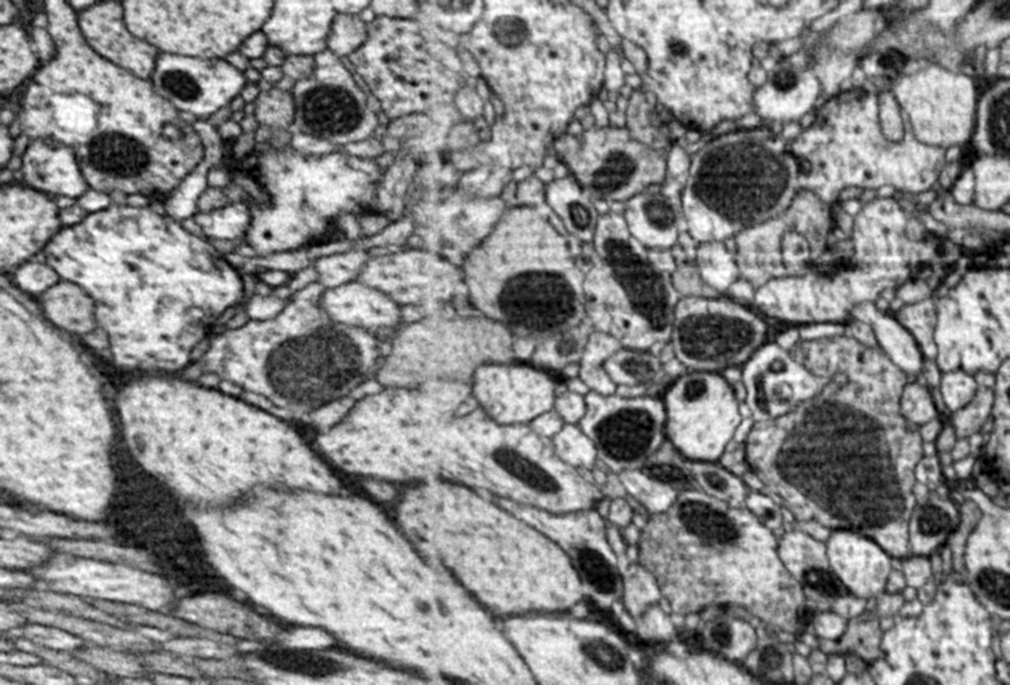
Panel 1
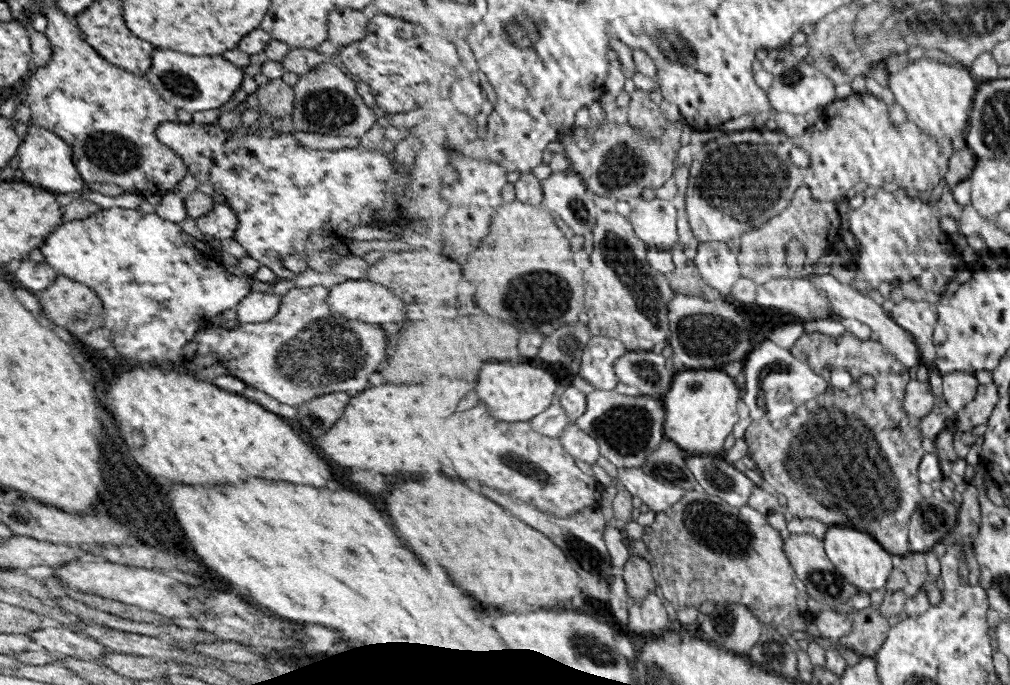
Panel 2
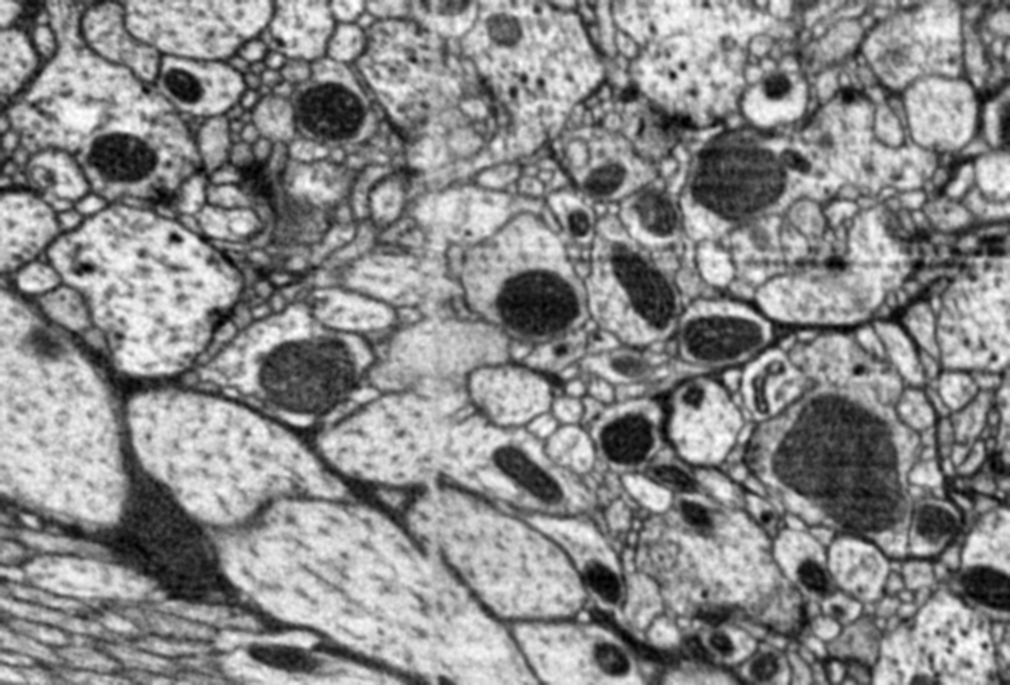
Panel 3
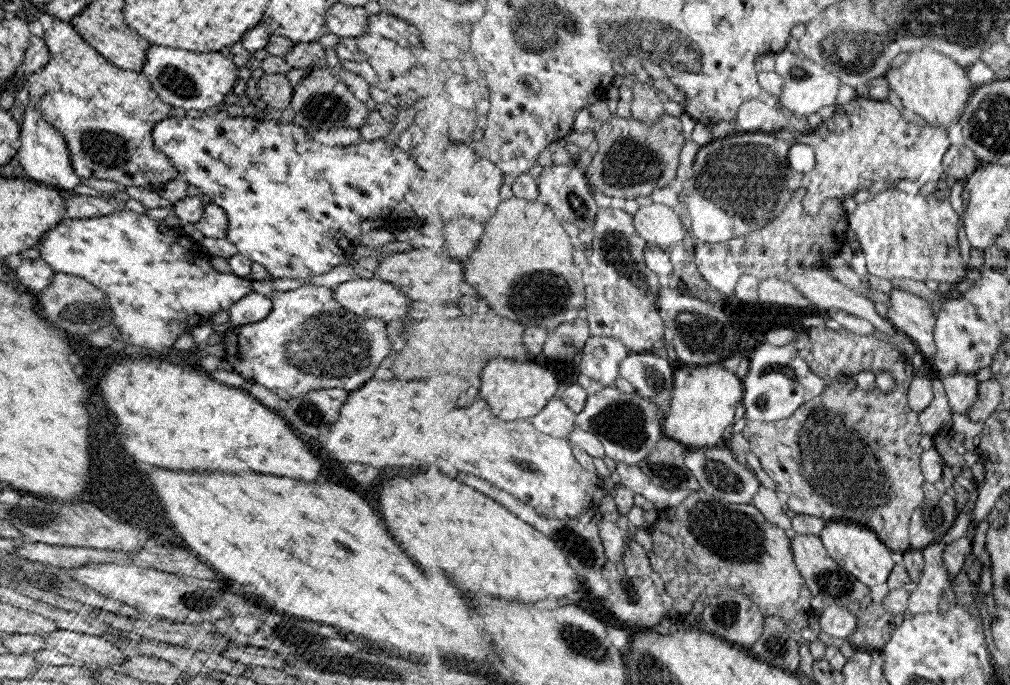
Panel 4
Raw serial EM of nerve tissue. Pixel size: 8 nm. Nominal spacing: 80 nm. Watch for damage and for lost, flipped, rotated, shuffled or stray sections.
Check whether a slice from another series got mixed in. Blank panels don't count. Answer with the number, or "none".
none

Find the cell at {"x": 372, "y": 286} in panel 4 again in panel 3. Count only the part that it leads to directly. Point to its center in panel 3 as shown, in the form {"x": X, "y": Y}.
{"x": 337, "y": 309}

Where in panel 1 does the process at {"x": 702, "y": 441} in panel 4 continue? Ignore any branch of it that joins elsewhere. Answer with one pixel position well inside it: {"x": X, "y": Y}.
{"x": 703, "y": 410}

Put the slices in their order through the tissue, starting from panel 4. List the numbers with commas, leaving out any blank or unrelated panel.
4, 2, 1, 3

